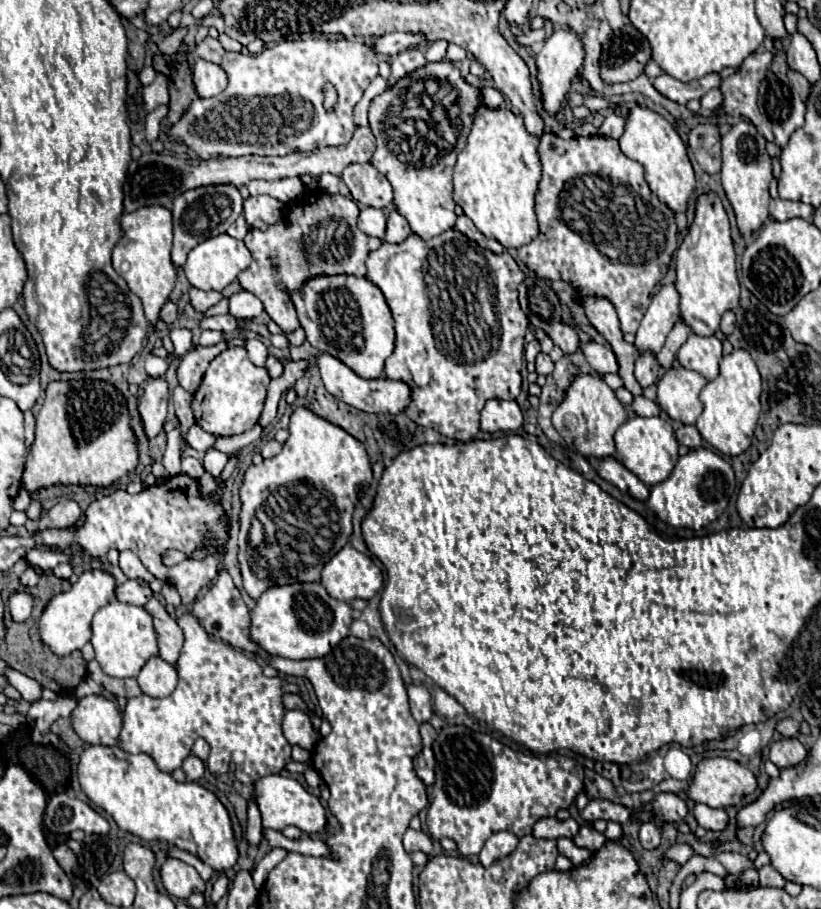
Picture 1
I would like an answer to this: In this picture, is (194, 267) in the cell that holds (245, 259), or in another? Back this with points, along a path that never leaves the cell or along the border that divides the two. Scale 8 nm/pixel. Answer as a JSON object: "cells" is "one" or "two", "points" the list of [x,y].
{"cells":"one","points":[[219,262]]}

